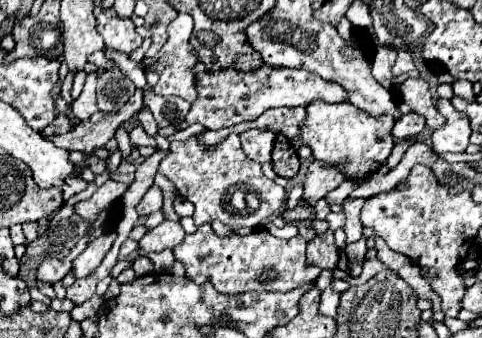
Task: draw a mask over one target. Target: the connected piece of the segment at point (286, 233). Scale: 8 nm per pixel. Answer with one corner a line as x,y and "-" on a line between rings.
270,222
265,228
273,236
282,239
290,239
298,234
298,229
292,225
286,225
285,227
278,229
272,222

